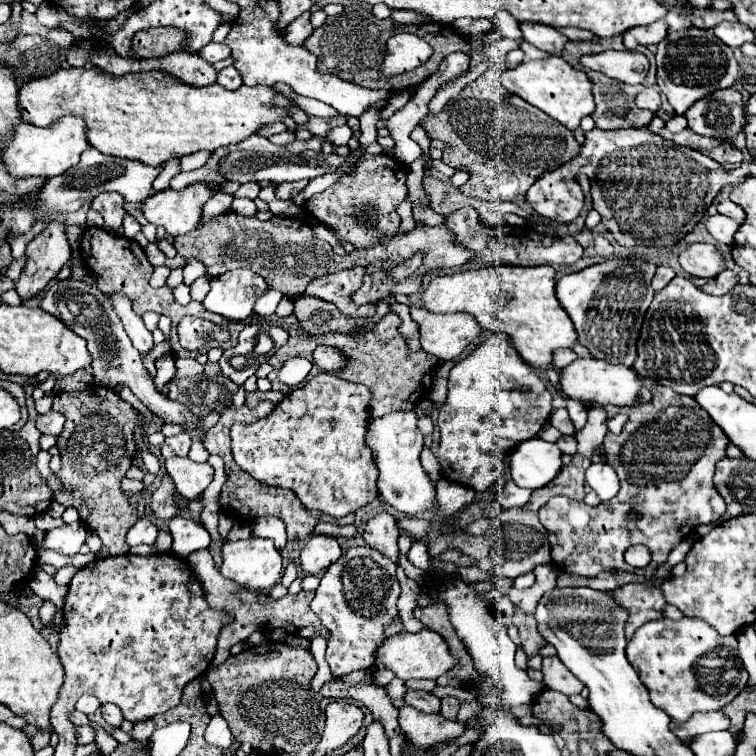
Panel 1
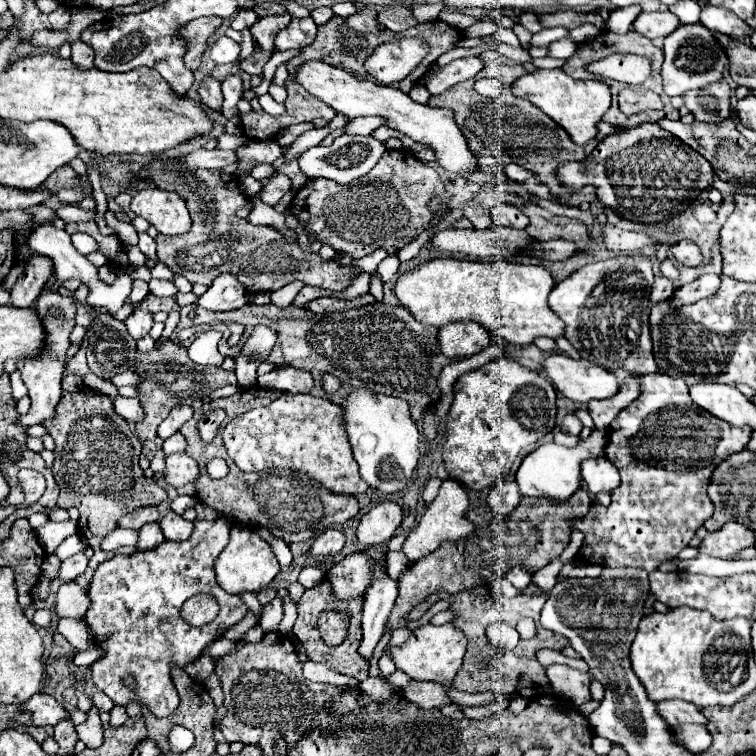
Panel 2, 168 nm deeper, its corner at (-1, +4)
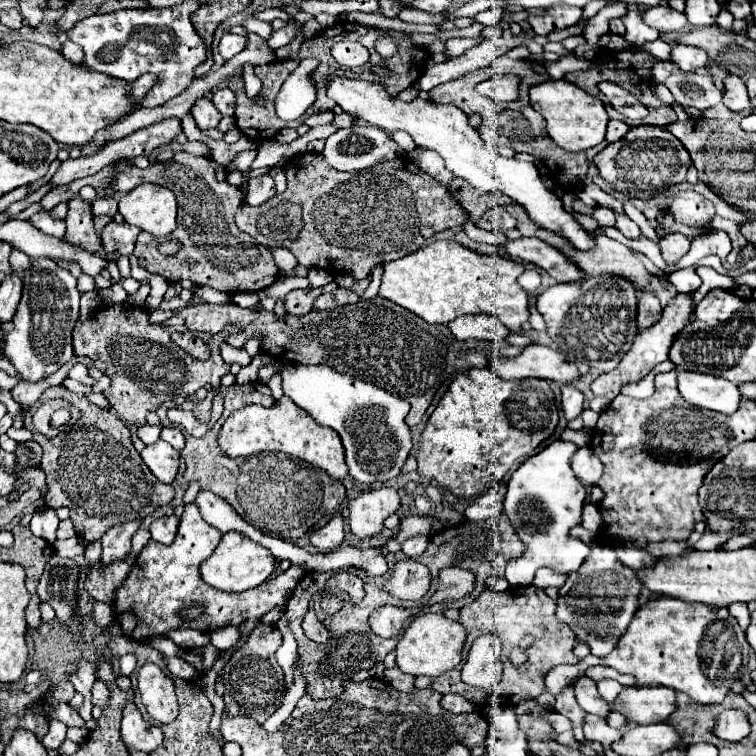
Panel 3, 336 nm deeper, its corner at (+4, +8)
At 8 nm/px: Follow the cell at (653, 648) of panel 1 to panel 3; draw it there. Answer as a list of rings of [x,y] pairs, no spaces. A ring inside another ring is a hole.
[[[651,598],[647,604],[639,606],[635,612],[627,632],[621,636],[617,648],[607,656],[598,658],[589,654],[575,665],[558,665],[545,675],[547,692],[556,696],[575,678],[584,676],[586,669],[595,665],[606,665],[615,668],[621,674],[631,674],[637,680],[637,686],[667,686],[675,692],[687,694],[691,700],[699,704],[719,704],[731,692],[733,682],[741,680],[743,672],[747,670],[751,646],[745,640],[745,632],[741,630],[739,622],[729,614],[727,608],[707,608],[705,604],[691,604],[679,598]]]

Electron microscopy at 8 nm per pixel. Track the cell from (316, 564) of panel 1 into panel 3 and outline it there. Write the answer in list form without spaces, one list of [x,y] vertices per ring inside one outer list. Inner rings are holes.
[[[335,514],[329,524],[325,524],[323,528],[315,530],[311,534],[311,544],[319,550],[319,552],[329,552],[329,550],[335,550],[341,546],[341,542],[344,540],[345,522],[341,518],[341,514]]]

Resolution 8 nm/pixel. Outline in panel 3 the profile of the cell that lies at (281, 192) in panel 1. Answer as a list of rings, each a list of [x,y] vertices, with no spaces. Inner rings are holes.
[[[261,174],[261,176],[249,180],[247,196],[245,196],[249,206],[261,206],[271,196],[275,196],[275,182],[273,182],[271,174]]]

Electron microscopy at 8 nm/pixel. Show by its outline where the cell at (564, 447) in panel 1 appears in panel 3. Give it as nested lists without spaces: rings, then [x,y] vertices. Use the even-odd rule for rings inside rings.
[[[563,386],[561,392],[563,392],[561,406],[563,406],[565,420],[569,422],[569,420],[581,416],[581,412],[583,412],[583,394],[573,386]]]

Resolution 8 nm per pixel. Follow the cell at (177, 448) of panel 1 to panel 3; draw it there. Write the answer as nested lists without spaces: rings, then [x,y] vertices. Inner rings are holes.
[[[163,428],[161,430],[161,440],[169,442],[175,450],[181,450],[185,446],[185,438],[183,438],[181,430],[177,430],[177,428]]]

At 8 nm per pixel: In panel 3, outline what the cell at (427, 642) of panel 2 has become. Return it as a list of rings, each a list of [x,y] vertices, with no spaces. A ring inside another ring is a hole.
[[[423,614],[409,624],[403,638],[399,640],[395,648],[397,666],[401,672],[411,676],[437,678],[439,674],[453,670],[461,662],[463,642],[465,642],[465,628],[459,622],[453,622],[443,614]]]

